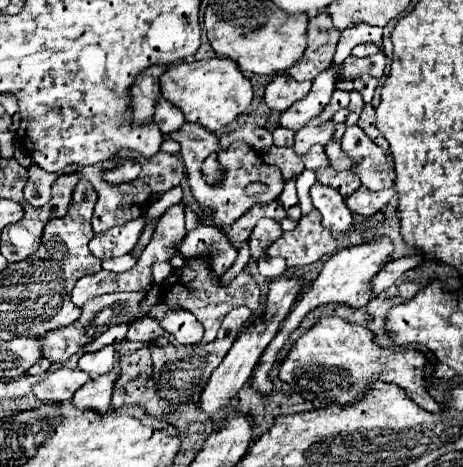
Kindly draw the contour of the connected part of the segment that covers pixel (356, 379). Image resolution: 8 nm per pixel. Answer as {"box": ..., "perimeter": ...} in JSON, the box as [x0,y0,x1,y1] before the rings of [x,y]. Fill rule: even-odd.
{"box":[280,316,440,410],"perimeter":[[[326,316],[320,318],[308,332],[304,332],[290,348],[288,356],[282,360],[280,366],[280,380],[290,384],[302,398],[310,400],[310,402],[320,402],[320,404],[332,404],[338,402],[342,406],[356,402],[358,392],[362,392],[368,382],[374,380],[382,380],[382,382],[390,382],[400,386],[408,398],[412,398],[420,408],[424,410],[432,410],[430,406],[440,406],[434,398],[430,398],[430,394],[426,392],[426,388],[422,386],[424,382],[424,366],[426,366],[426,358],[422,352],[406,348],[406,350],[394,350],[394,348],[380,348],[374,340],[374,334],[358,324],[352,324],[344,318],[336,318],[336,316]]]}

